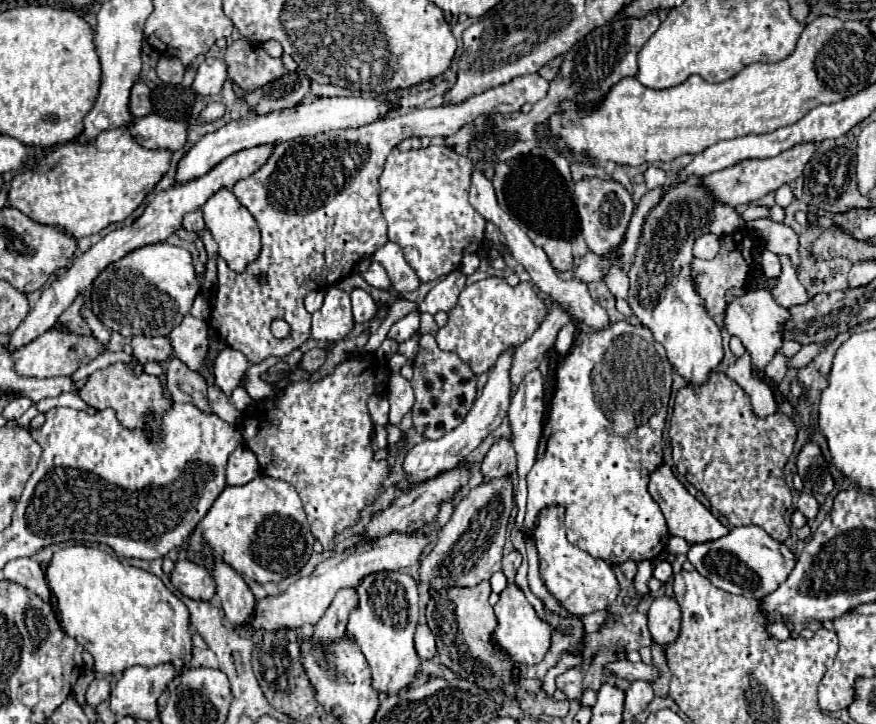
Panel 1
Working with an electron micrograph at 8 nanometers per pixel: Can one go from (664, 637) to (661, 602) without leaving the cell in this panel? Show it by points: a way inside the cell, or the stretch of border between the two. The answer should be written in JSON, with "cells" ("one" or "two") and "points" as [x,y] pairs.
{"cells":"one","points":[[658,632]]}

